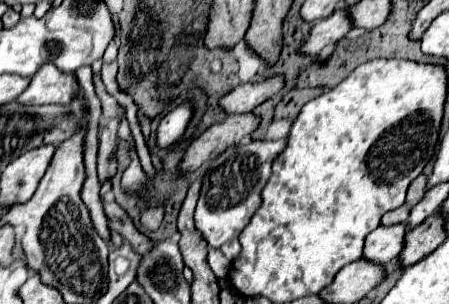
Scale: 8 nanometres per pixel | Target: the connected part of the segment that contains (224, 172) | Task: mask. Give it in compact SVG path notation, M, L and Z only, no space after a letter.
M287 138L283 140L251 140L245 146L231 146L219 154L209 174L203 180L201 196L195 210L195 226L205 236L211 248L221 248L225 242L239 238L251 216L259 208L261 190L271 176L273 160L285 150Z

